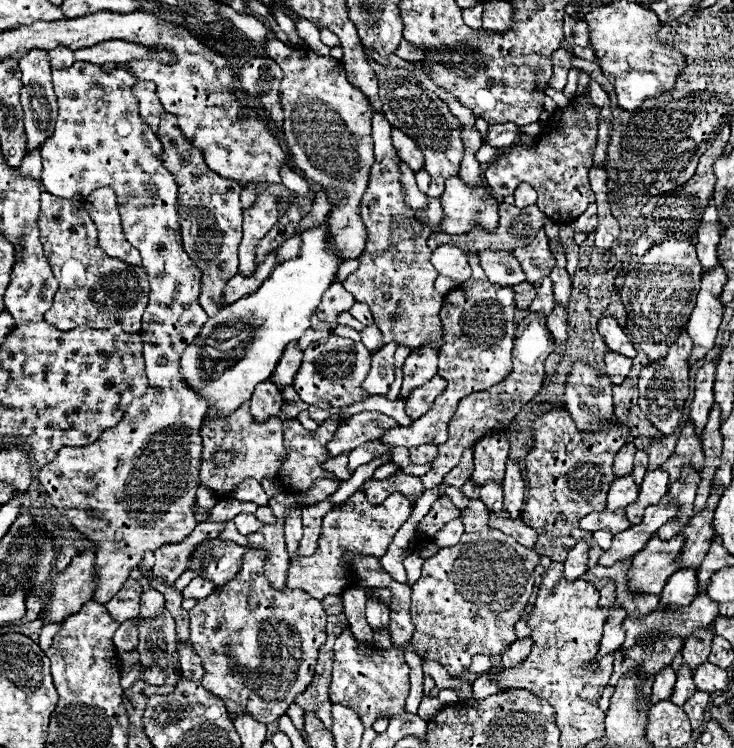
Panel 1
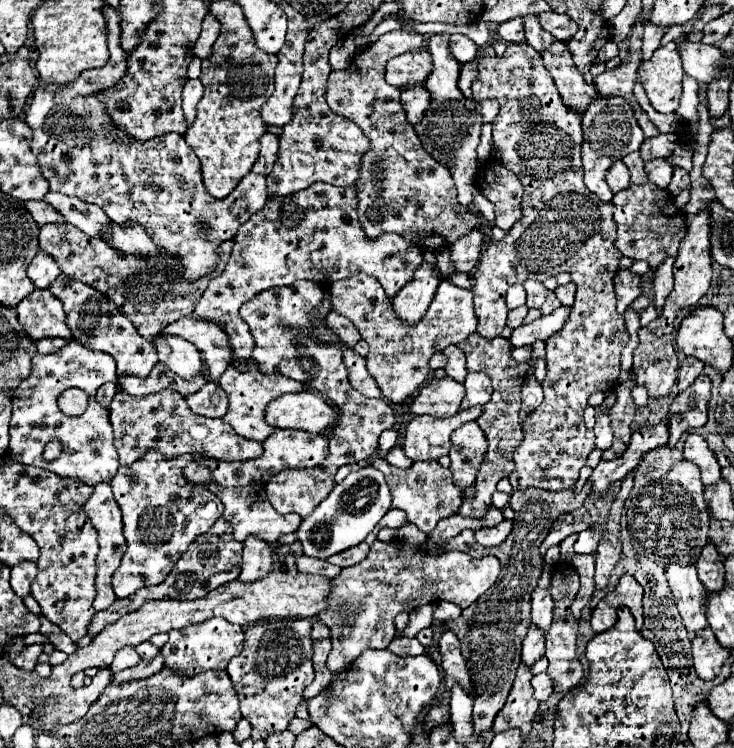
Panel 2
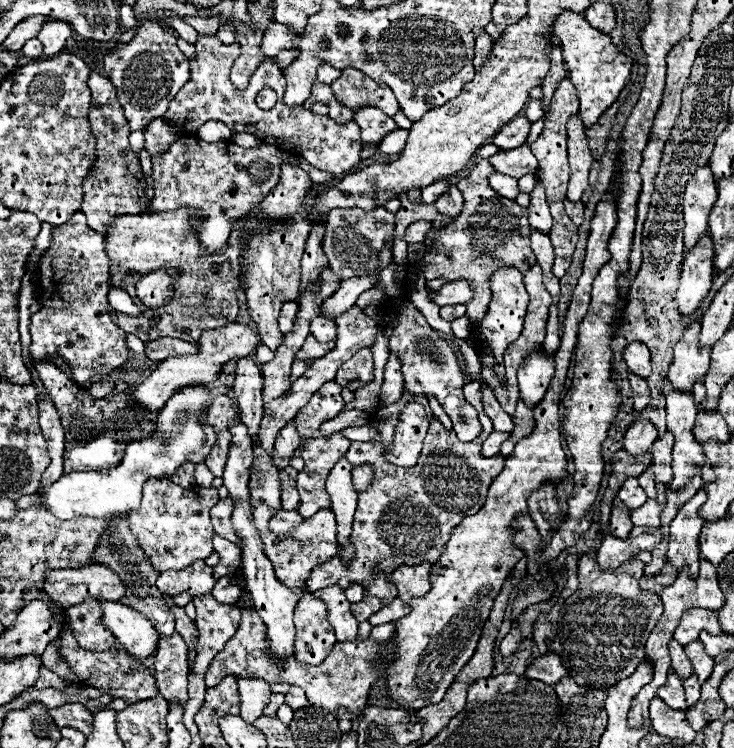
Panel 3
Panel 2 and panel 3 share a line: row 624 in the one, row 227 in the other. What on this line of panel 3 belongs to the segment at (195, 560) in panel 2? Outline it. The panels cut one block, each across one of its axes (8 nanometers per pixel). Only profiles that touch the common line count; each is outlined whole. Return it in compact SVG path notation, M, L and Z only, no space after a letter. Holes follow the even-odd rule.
M96 72L90 74L88 88L92 90L92 106L90 106L90 124L96 136L96 164L90 174L84 178L84 200L80 212L84 212L88 226L100 234L106 234L108 222L120 214L136 214L142 212L148 198L144 196L146 180L140 168L138 158L130 150L128 144L128 120L116 98L116 88L112 82Z

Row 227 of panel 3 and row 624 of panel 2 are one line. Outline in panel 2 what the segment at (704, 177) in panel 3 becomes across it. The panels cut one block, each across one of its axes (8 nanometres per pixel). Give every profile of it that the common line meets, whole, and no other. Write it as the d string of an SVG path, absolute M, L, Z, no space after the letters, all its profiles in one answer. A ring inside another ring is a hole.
M666 566L666 578L672 588L672 596L678 604L680 616L686 624L686 630L692 634L702 632L706 622L706 588L698 580L694 566Z

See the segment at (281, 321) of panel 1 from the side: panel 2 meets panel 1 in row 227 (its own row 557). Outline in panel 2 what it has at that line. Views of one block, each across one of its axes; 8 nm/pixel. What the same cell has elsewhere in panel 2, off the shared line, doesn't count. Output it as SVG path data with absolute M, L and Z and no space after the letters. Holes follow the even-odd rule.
M364 466L356 472L350 472L340 484L334 486L328 498L322 500L316 510L302 520L296 536L302 542L304 554L326 560L332 554L360 544L374 530L378 520L390 510L390 502L392 498L388 484L376 468Z

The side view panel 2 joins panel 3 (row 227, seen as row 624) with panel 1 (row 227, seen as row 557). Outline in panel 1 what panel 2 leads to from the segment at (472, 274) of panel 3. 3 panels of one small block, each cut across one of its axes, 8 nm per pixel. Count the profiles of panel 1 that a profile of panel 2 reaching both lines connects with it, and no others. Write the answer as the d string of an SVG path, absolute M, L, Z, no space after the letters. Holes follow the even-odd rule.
M502 202L498 206L498 216L500 216L500 220L498 220L498 226L496 226L494 232L486 232L482 228L474 228L470 234L460 234L460 236L434 232L428 238L428 246L430 246L430 250L436 250L440 244L454 244L454 246L458 246L462 250L472 250L472 252L512 250L512 248L518 248L518 246L528 246L536 238L538 230L548 222L548 218L536 206L532 206L532 208L516 208L514 204L506 204L506 202Z

